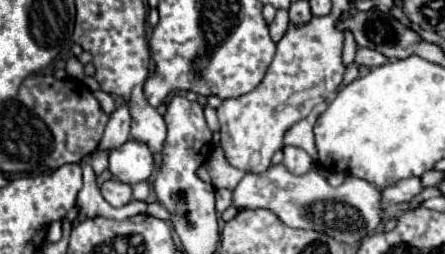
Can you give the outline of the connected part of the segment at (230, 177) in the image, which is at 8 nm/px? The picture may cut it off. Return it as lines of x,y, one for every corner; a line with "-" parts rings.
216,146
210,156
208,156
208,174
212,178
212,186
214,188
228,188
234,190
236,184
246,176
244,170
232,168
226,160
224,160
224,152
220,152
220,146

